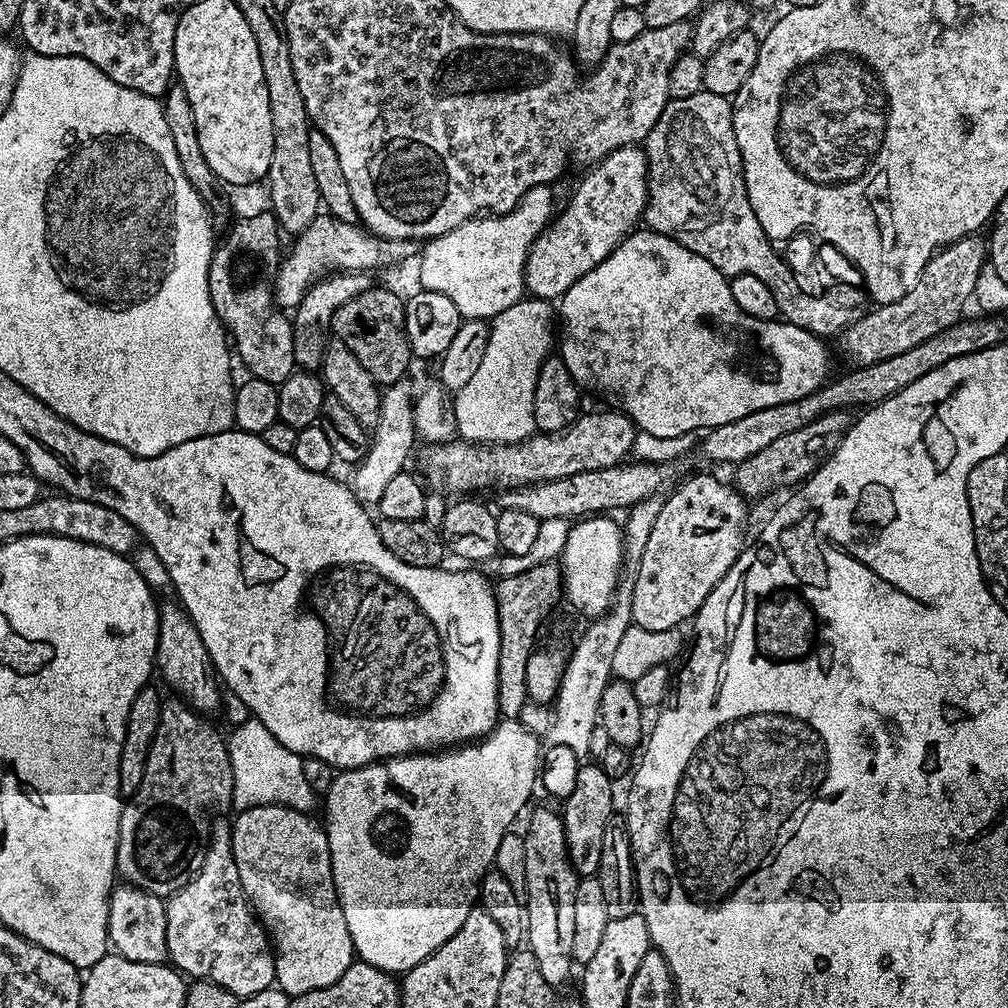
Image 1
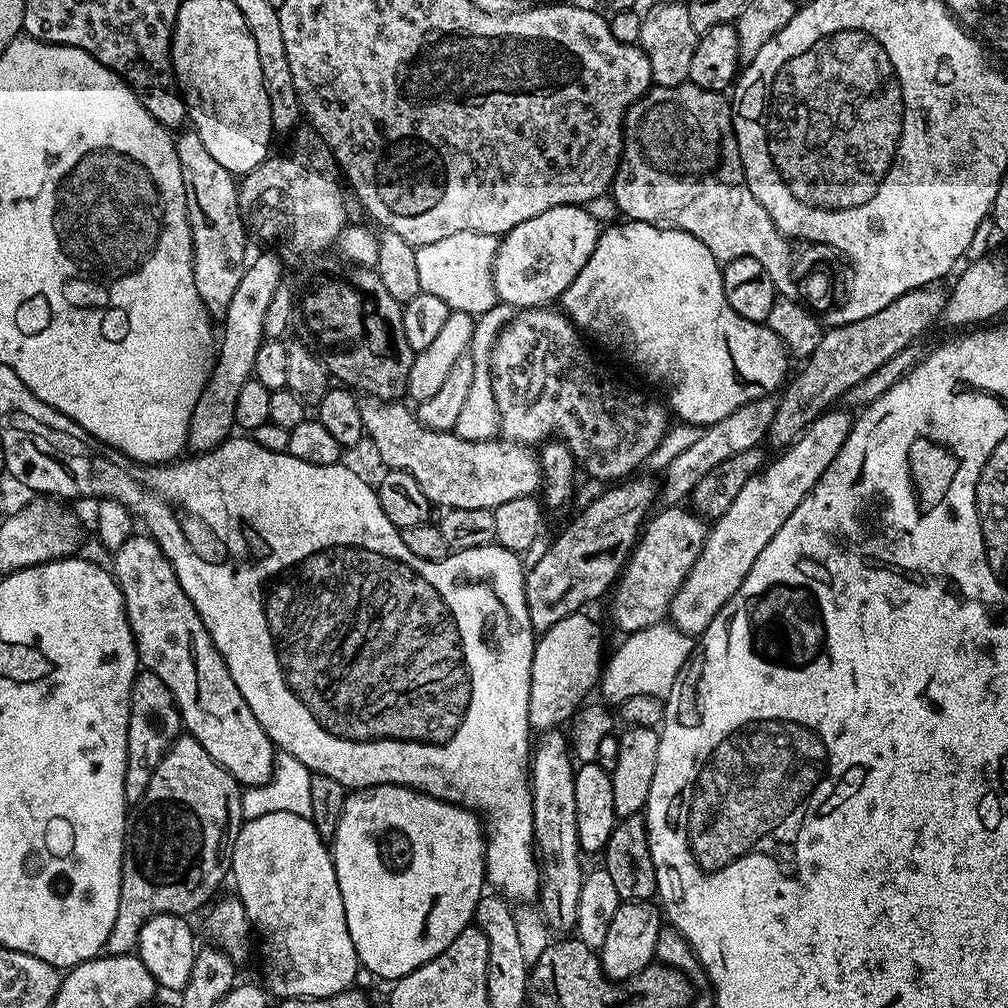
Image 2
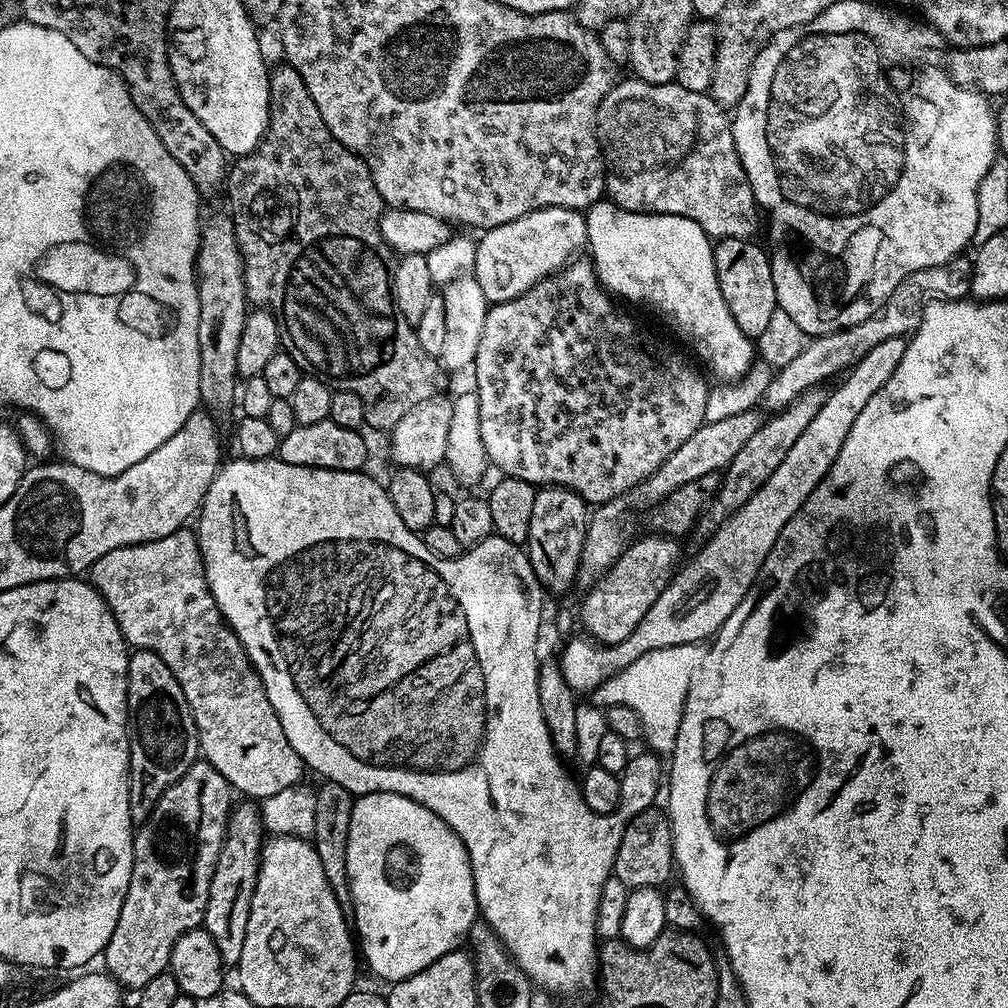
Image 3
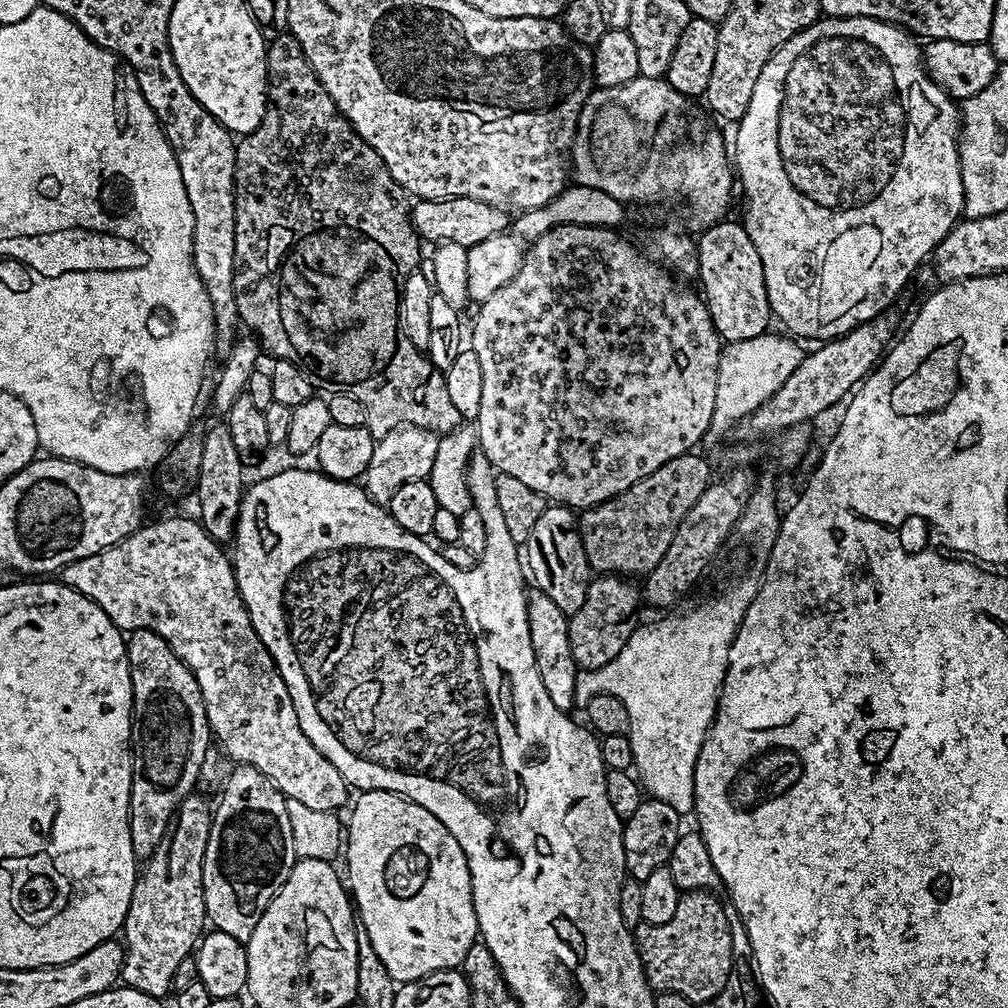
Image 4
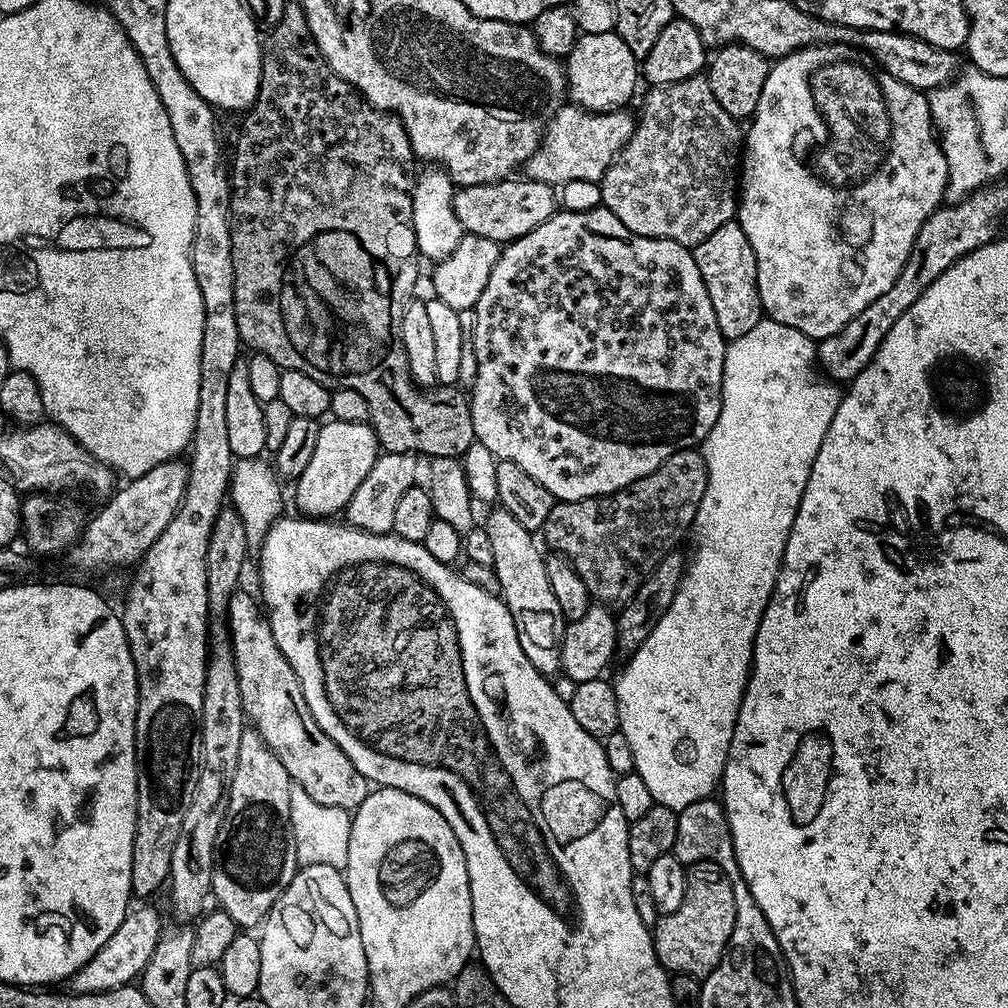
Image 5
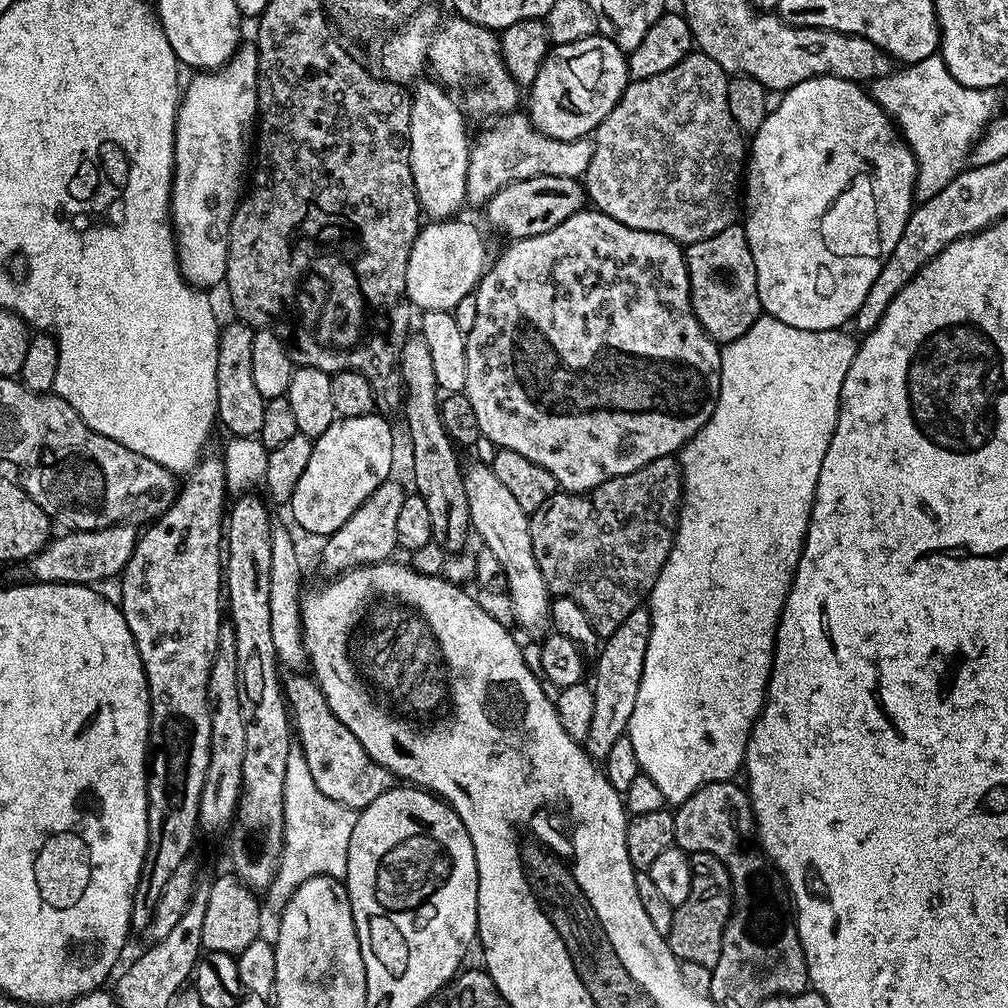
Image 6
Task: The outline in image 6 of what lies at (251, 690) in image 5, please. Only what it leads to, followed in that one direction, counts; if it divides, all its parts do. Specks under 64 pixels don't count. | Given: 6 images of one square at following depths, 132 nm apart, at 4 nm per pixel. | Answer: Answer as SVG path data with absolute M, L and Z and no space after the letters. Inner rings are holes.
M304 674L288 677L283 681L282 692L290 705L290 723L318 790L322 790L326 798L334 798L334 802L342 802L347 808L357 810L370 806L374 798L389 792L394 787L392 771L374 762L374 758L366 754L362 742L358 742L358 738L338 722L315 679Z

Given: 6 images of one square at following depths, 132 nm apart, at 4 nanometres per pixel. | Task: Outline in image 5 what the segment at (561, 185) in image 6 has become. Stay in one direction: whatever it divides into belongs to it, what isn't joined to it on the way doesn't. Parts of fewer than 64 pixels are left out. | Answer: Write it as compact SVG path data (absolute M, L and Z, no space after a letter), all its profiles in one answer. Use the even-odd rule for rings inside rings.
M527 178L498 180L495 184L465 184L452 193L452 209L469 236L511 242L530 234L558 211L558 192L546 182Z

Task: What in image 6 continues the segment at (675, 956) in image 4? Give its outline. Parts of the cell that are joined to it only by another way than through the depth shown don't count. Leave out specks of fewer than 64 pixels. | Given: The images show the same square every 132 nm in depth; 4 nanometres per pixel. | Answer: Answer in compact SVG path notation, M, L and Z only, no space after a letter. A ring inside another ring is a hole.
M694 852L688 857L692 881L690 894L686 894L686 902L674 909L670 930L667 934L668 945L676 959L686 962L698 962L712 969L718 962L718 954L722 954L722 938L732 913L732 883L726 866L714 854Z

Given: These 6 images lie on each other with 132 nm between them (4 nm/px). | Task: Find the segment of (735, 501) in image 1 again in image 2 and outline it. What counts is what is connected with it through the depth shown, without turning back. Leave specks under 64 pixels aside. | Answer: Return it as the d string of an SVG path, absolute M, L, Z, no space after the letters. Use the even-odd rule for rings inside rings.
M668 506L663 510L665 512L657 511L645 523L628 563L611 593L612 616L624 634L646 630L668 616L672 599L698 562L704 540L708 537L705 521L687 507Z

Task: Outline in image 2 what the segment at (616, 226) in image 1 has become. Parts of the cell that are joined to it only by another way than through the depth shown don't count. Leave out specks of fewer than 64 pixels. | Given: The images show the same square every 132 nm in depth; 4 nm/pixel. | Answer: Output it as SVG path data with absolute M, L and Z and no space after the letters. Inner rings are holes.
M578 204L554 206L538 218L518 222L514 230L505 232L494 258L494 286L497 297L513 309L543 308L559 301L564 291L578 278L582 266L594 254L594 246L602 231L587 207Z

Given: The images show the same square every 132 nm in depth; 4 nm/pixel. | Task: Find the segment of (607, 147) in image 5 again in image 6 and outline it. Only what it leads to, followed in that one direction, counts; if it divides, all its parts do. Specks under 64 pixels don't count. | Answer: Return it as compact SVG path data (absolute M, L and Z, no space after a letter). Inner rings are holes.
M517 110L491 121L492 128L475 133L468 153L468 181L466 200L469 205L487 205L488 199L502 186L525 180L531 176L554 178L580 178L590 166L591 139L559 140L537 130L523 111Z

